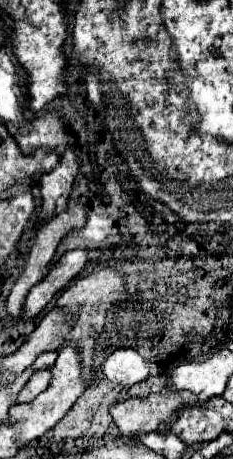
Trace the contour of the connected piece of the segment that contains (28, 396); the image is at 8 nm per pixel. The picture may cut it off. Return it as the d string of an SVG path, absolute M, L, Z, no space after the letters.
M50 370L34 372L34 374L28 378L28 382L24 384L24 388L20 390L16 402L20 402L20 404L24 404L24 402L32 402L40 392L44 392L44 390L48 388L48 384L50 384L50 376L52 376Z

